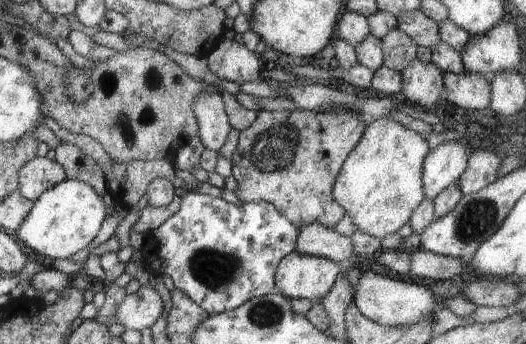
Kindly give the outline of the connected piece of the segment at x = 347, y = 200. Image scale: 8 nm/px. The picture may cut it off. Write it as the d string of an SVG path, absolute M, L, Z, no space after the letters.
M379 117L368 124L363 138L343 163L332 195L359 230L382 239L407 224L425 199L423 172L428 152L429 144L421 134L394 118Z

